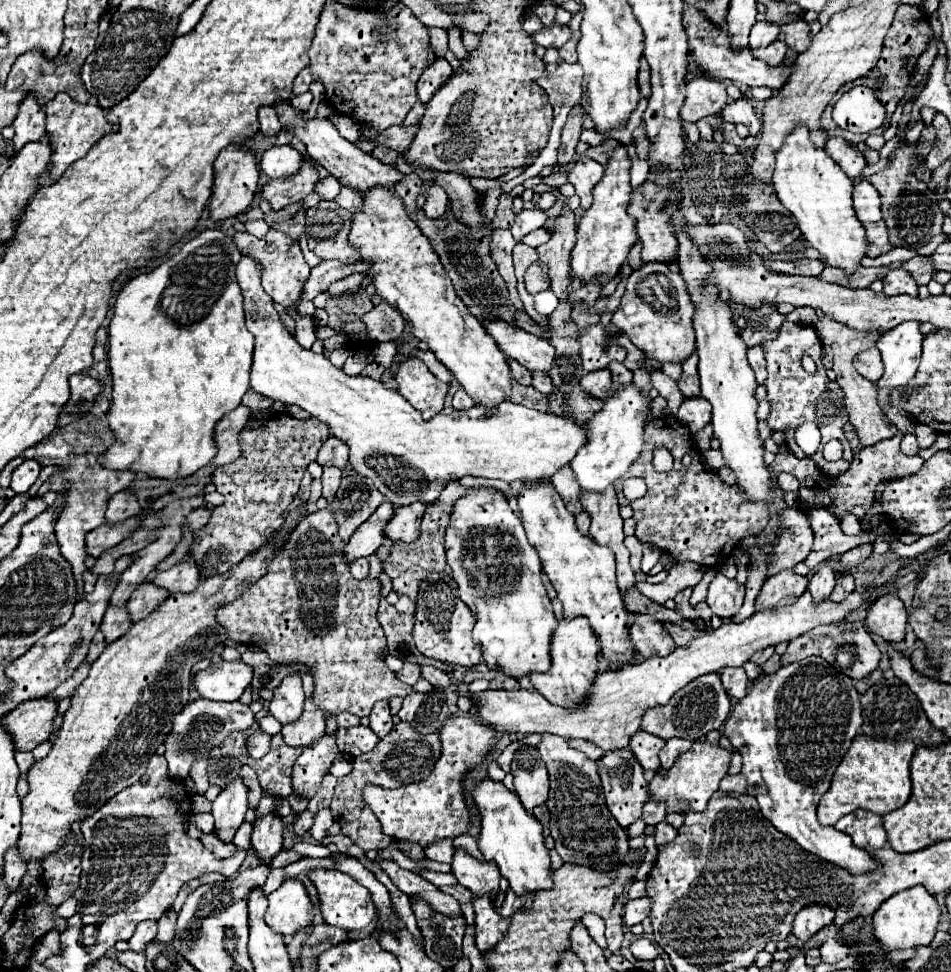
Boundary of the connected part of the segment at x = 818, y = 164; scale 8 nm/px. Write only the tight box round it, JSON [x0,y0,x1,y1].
[772,126,868,274]

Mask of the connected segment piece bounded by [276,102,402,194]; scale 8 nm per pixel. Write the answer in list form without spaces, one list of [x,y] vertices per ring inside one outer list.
[[[280,102],[276,104],[276,112],[278,112],[278,118],[282,122],[282,126],[292,132],[296,138],[300,138],[304,144],[306,144],[306,150],[308,150],[308,156],[312,160],[316,160],[318,164],[322,164],[330,176],[334,176],[342,186],[348,186],[352,190],[356,190],[358,194],[362,192],[368,192],[370,188],[374,186],[386,186],[390,192],[394,192],[394,186],[402,180],[402,174],[392,168],[392,166],[386,166],[382,164],[380,160],[376,160],[374,156],[362,152],[360,148],[356,148],[352,142],[344,140],[338,130],[334,128],[334,124],[330,120],[324,120],[324,118],[314,118],[314,120],[304,120],[304,112],[296,110],[290,106],[290,102]]]

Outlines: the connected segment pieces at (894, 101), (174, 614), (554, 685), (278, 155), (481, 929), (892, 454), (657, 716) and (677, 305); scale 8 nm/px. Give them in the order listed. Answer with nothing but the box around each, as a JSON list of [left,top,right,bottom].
[[844,4,932,128],[18,542,278,862],[530,618,598,708],[260,144,302,178],[472,896,508,954],[770,432,922,522],[642,674,732,740],[612,262,696,364]]

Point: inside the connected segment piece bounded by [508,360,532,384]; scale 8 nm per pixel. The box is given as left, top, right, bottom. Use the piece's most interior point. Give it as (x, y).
(519, 372)

